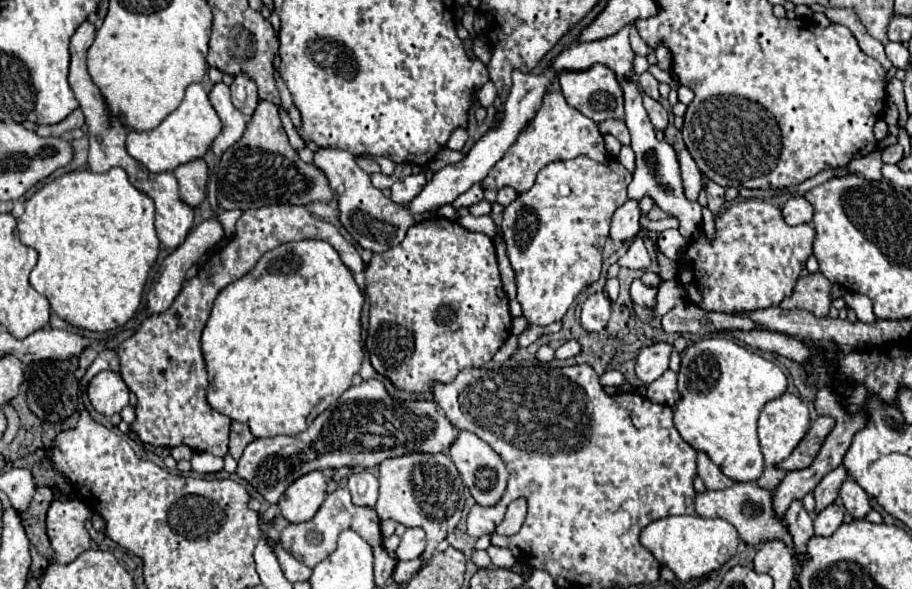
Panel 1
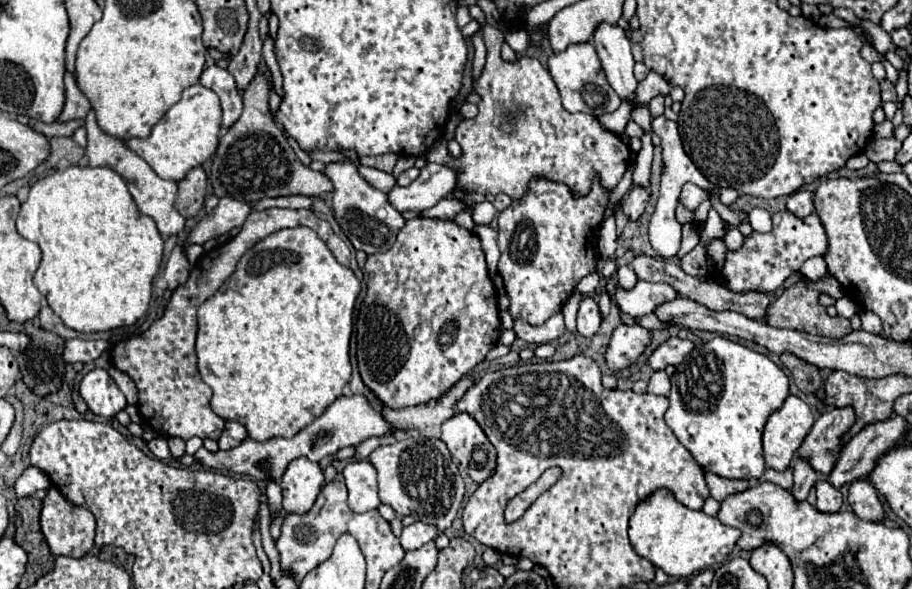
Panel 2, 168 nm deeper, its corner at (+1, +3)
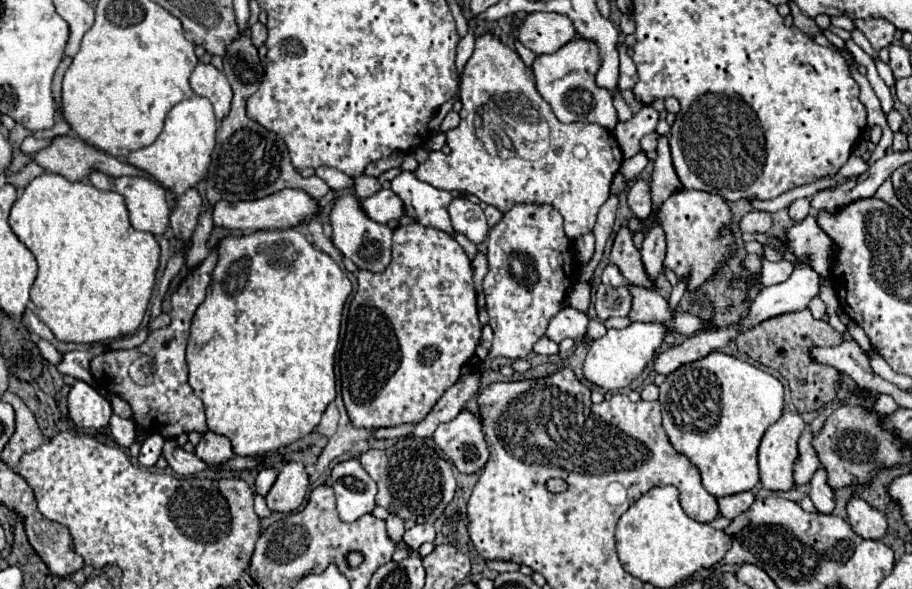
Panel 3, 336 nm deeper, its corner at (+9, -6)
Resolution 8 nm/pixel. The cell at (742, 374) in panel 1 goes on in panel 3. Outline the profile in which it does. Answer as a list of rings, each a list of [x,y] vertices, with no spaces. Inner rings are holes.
[[[711,352],[709,356],[683,364],[671,372],[661,384],[659,402],[663,408],[663,428],[669,444],[679,454],[687,456],[693,466],[697,466],[707,492],[719,498],[753,490],[759,484],[757,448],[765,430],[775,424],[783,412],[783,384],[777,378],[745,360],[723,352]]]

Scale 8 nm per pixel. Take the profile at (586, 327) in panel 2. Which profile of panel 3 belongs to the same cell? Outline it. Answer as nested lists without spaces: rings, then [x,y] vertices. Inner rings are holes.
[[[565,308],[551,320],[545,334],[553,342],[561,342],[565,338],[571,338],[577,342],[587,334],[587,322],[589,318],[585,312],[575,310],[575,308]]]

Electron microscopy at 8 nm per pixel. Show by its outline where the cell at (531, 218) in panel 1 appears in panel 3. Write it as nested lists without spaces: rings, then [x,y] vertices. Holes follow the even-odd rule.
[[[519,204],[503,214],[501,222],[497,222],[489,230],[489,272],[485,276],[483,288],[487,296],[487,312],[489,324],[493,328],[493,346],[491,356],[505,356],[511,360],[527,358],[533,350],[533,344],[545,334],[551,318],[561,310],[561,302],[565,300],[571,286],[575,286],[579,278],[579,260],[575,254],[573,242],[567,238],[563,230],[563,216],[551,204]]]

